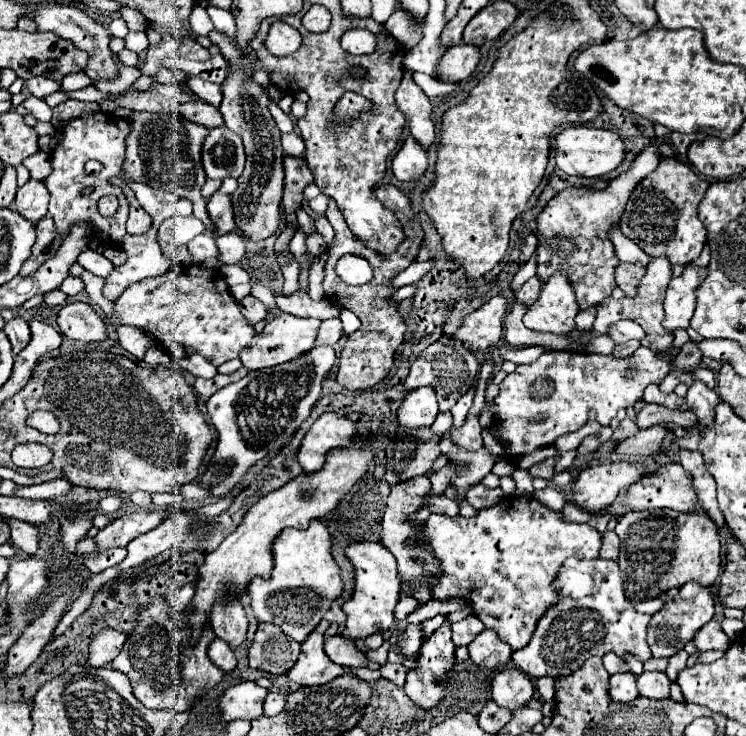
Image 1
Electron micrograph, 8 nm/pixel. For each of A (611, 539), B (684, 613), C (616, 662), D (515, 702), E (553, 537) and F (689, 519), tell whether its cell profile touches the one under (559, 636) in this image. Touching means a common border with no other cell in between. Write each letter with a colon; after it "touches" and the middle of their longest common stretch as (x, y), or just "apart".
A: touches (607, 558)
B: touches (647, 636)
C: touches (614, 652)
D: touches (524, 673)
E: touches (555, 593)
F: touches (623, 582)

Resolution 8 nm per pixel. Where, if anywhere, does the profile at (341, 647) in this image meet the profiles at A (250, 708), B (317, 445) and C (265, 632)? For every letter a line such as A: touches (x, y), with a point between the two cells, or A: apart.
A: apart
B: apart
C: apart

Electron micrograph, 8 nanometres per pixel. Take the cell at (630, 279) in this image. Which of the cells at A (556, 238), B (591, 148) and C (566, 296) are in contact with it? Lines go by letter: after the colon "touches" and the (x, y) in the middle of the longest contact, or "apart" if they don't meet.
A: touches (614, 275)
B: apart
C: apart

